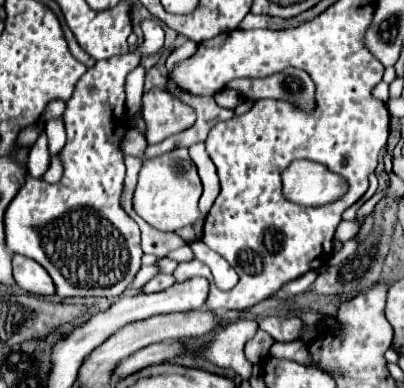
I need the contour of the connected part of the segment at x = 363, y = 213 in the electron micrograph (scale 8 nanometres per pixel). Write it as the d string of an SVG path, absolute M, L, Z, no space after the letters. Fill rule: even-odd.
M388 187L380 193L375 193L368 201L366 201L357 212L356 219L364 221L365 218L374 210L376 204L384 197L388 191Z

